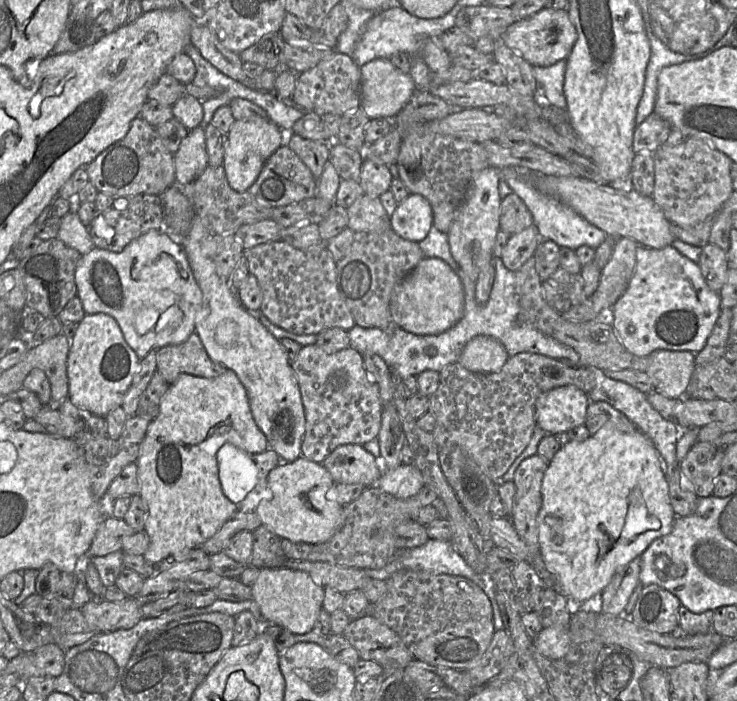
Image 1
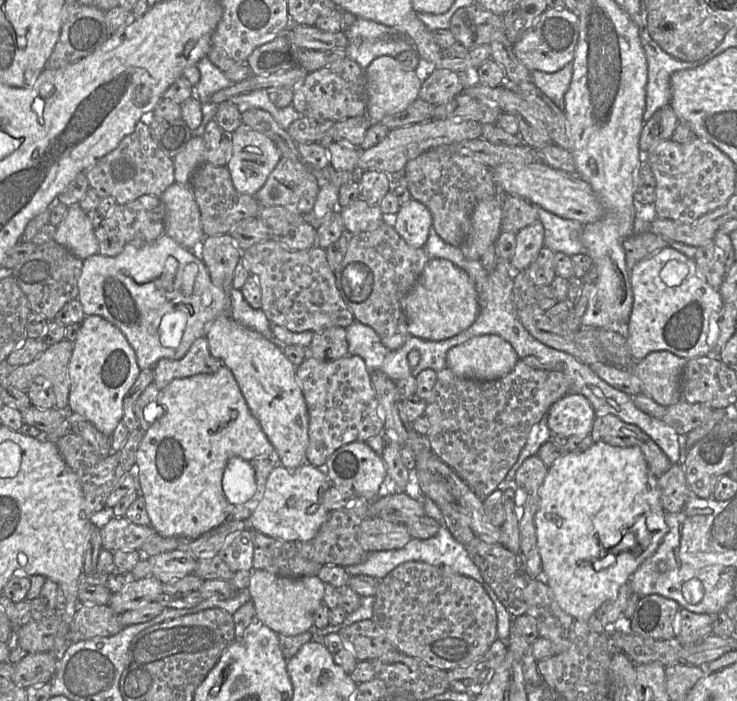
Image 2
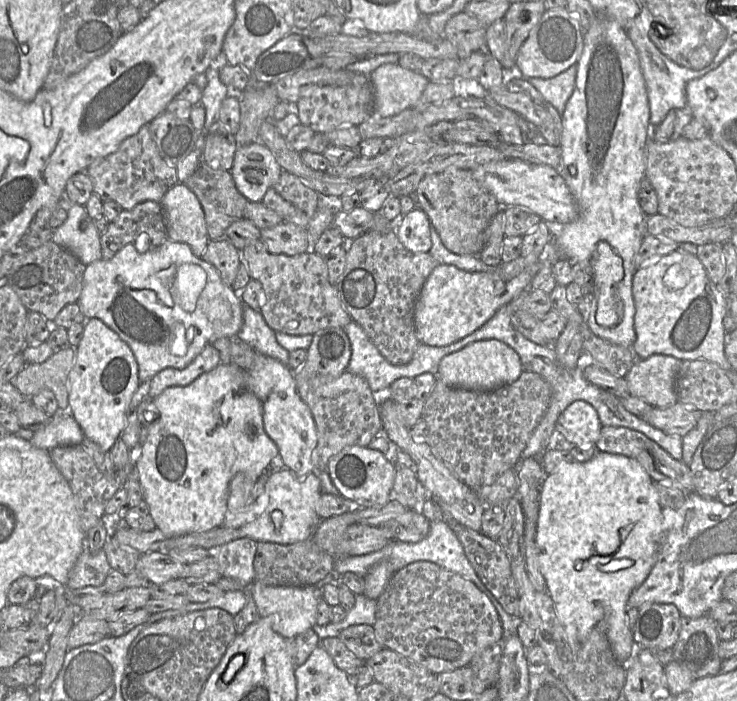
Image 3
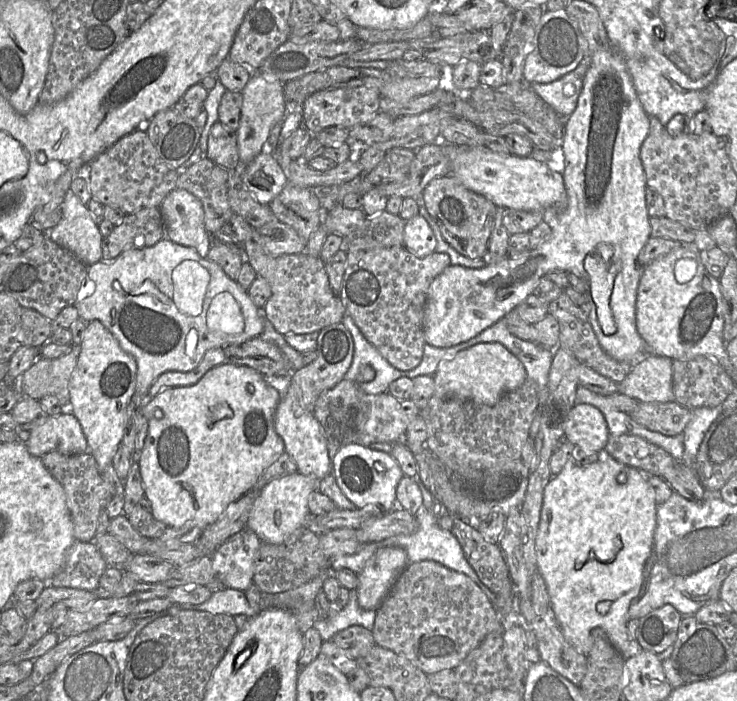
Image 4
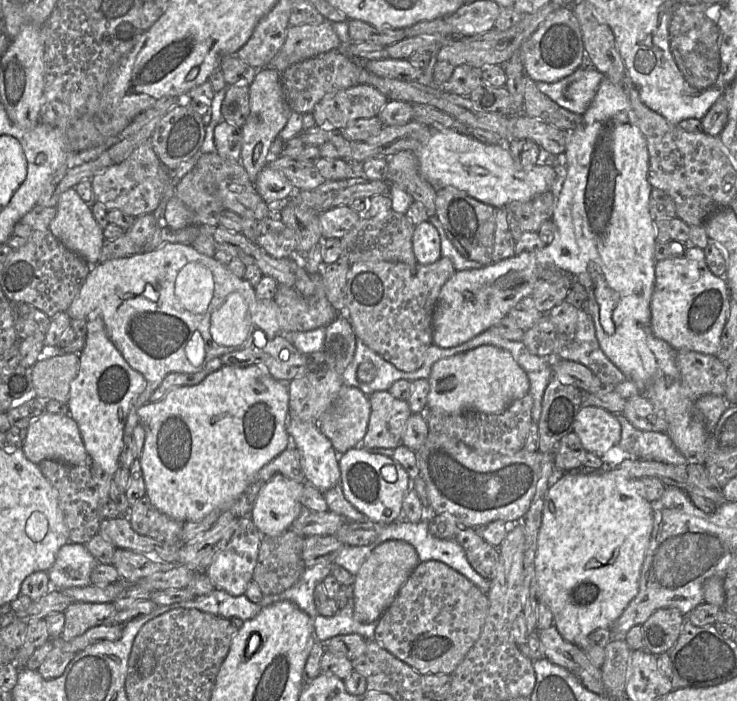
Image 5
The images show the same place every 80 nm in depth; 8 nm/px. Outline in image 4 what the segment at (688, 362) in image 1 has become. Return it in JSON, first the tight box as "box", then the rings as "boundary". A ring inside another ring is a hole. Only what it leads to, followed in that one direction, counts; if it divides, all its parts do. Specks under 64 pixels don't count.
{"box":[618,354,675,402],"boundary":[[[651,354],[633,363],[627,376],[618,383],[618,392],[639,402],[671,402],[675,400],[672,388],[673,360],[669,357]]]}

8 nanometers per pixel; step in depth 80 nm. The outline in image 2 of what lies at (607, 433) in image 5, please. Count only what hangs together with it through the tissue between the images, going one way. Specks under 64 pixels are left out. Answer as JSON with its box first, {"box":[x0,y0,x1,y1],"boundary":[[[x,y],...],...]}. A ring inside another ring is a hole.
{"box":[547,393,595,438],"boundary":[[[567,393],[553,403],[547,412],[551,434],[566,438],[585,438],[590,435],[595,418],[591,403],[581,394]]]}

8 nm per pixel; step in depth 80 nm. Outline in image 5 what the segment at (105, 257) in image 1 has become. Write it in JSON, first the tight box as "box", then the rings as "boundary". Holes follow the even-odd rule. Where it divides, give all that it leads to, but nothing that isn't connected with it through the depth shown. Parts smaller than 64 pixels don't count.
{"box":[66,243,282,408],"boundary":[[[167,243],[157,249],[92,265],[78,296],[66,312],[72,320],[88,319],[92,315],[101,316],[112,342],[130,366],[146,380],[145,390],[135,401],[137,408],[149,402],[166,375],[196,373],[213,358],[251,346],[256,331],[261,331],[266,339],[282,334],[277,320],[278,306],[273,299],[258,298],[254,287],[248,281],[236,277],[217,260],[199,253],[191,245],[180,243]],[[190,262],[205,266],[211,271],[214,280],[213,297],[202,314],[193,314],[186,310],[174,292],[179,270]]]}

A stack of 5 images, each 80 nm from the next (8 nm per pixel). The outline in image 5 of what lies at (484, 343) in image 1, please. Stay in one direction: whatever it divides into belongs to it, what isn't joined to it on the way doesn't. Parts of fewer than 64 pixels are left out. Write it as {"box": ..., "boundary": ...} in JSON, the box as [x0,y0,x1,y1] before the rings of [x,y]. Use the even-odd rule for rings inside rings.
{"box":[427,345,529,414],"boundary":[[[482,345],[470,351],[437,361],[428,378],[427,408],[447,413],[482,412],[500,414],[511,403],[529,393],[526,372],[512,355],[499,347]]]}

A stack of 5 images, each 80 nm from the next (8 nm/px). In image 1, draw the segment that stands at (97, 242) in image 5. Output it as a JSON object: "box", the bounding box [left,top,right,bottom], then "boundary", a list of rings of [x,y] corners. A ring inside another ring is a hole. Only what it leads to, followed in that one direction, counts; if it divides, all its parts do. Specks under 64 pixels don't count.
{"box":[57,209,94,255],"boundary":[[[74,209],[61,218],[57,238],[77,250],[80,255],[85,255],[94,248],[89,230]]]}

